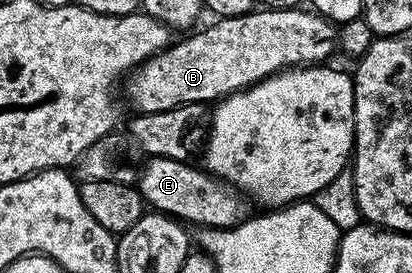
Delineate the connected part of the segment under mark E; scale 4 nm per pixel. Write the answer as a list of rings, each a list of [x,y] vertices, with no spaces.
[[[149,158],[143,164],[138,180],[138,190],[143,202],[153,212],[171,215],[173,219],[188,225],[197,223],[200,229],[237,227],[249,218],[250,203],[245,196],[224,180],[209,175],[207,170],[199,166],[191,167],[192,165],[183,159]]]

